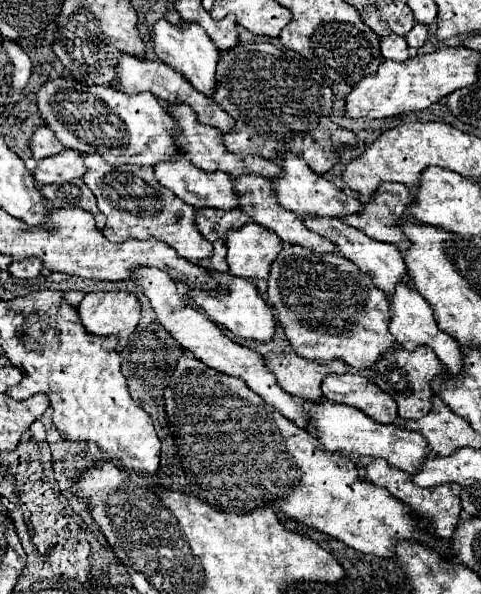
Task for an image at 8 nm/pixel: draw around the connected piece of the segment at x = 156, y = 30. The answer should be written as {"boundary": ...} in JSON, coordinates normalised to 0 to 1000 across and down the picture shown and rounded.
{"boundary":[[[333,29],[312,45],[312,72],[316,72],[320,89],[328,93],[333,103],[370,116],[416,157],[441,160],[441,153],[445,153],[445,116],[453,106],[453,82],[416,42],[407,42],[407,39],[362,42],[345,29]]]}

